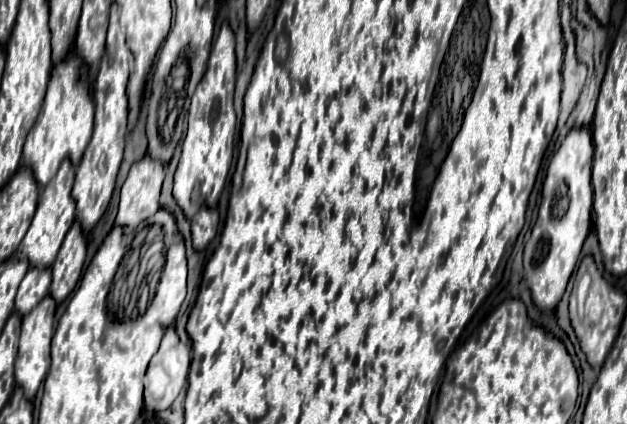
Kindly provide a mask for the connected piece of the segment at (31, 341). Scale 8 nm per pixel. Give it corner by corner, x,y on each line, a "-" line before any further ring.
46,297
38,309
32,309
26,317
22,317
22,333
20,333
20,349
16,359
16,383
26,393
26,399
34,401
48,369
50,369
50,343
54,337
54,313
56,303
52,297

